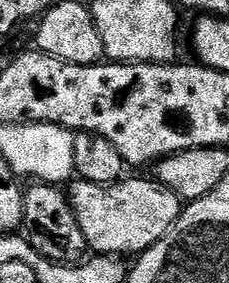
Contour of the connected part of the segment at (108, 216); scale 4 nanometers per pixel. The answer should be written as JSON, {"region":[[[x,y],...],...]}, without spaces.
{"region":[[[127,177],[120,182],[110,183],[107,187],[105,185],[93,185],[84,179],[79,179],[70,184],[71,208],[81,225],[81,233],[85,233],[88,248],[96,256],[128,257],[127,255],[131,255],[130,257],[138,257],[157,241],[161,241],[161,237],[165,237],[165,233],[169,233],[175,226],[181,210],[179,196],[174,195],[168,187],[162,186],[150,178],[148,179],[130,179]]]}

